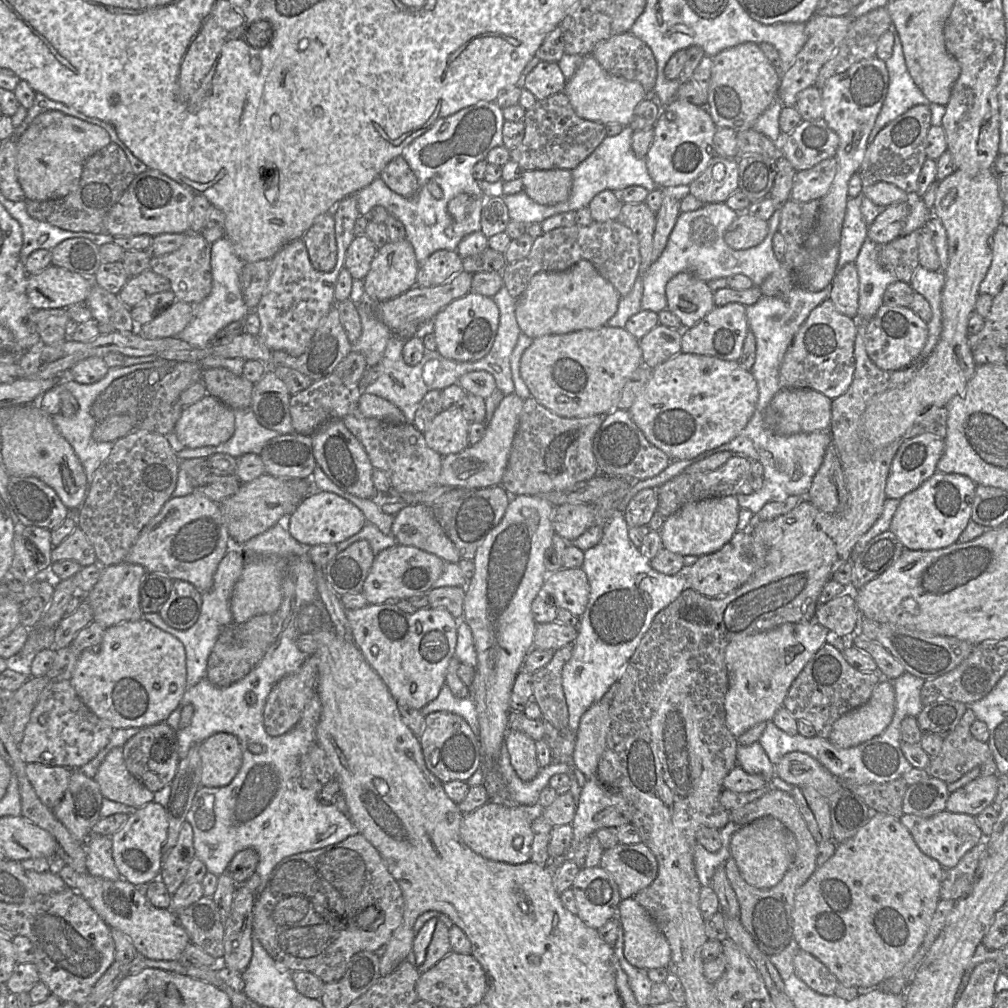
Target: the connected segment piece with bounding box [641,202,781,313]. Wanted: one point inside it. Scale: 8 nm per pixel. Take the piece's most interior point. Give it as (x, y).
(696, 245)

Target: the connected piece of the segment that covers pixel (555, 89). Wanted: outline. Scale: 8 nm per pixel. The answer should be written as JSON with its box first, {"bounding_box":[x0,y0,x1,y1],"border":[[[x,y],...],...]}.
{"bounding_box":[523,61,566,100],"border":[[[540,61],[525,77],[523,87],[530,91],[537,100],[564,91],[566,79],[557,62]]]}

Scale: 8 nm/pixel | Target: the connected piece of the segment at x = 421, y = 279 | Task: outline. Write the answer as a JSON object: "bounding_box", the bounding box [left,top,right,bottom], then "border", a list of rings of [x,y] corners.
{"bounding_box":[417,250,463,286],"border":[[[437,250],[419,268],[417,286],[441,285],[463,270],[463,259],[456,250]]]}

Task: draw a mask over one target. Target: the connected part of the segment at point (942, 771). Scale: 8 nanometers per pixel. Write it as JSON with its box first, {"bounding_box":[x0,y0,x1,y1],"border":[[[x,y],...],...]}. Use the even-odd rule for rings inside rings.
{"bounding_box":[924,707,993,784],"border":[[[968,707],[954,730],[943,739],[939,754],[931,757],[930,764],[924,769],[929,776],[949,784],[957,781],[972,769],[980,767],[989,758],[993,758],[988,743],[977,740],[970,732],[970,727],[975,720],[974,712]]]}

